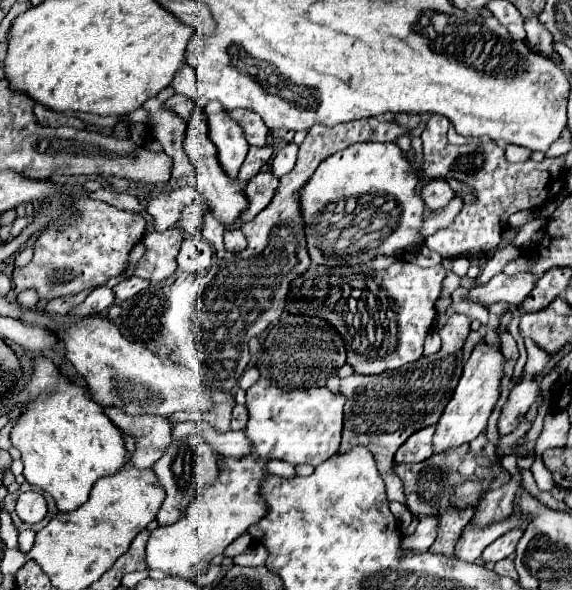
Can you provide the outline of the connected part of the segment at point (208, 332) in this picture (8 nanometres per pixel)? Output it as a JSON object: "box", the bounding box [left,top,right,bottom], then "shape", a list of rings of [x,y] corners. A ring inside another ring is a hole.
{"box":[194,117,410,391],"shape":[[[374,117],[332,127],[314,125],[300,145],[294,169],[280,179],[280,191],[276,191],[272,203],[252,221],[244,223],[248,247],[240,253],[228,253],[224,249],[223,235],[226,228],[212,217],[210,211],[206,211],[204,239],[214,247],[214,263],[210,271],[206,271],[198,281],[202,283],[202,291],[194,311],[194,333],[204,357],[202,373],[206,375],[208,387],[220,391],[232,391],[236,387],[250,361],[248,341],[262,335],[274,321],[280,319],[292,277],[296,277],[296,273],[304,273],[304,269],[312,265],[306,249],[300,189],[312,177],[316,167],[336,151],[342,151],[354,143],[396,141],[406,133],[410,133],[410,129],[392,121],[378,121]]]}

